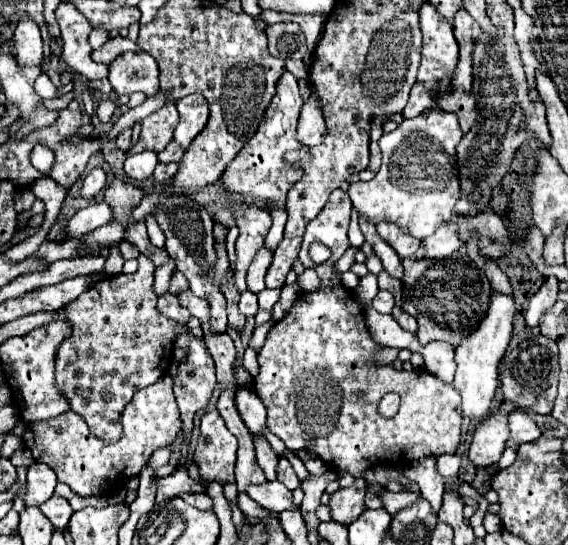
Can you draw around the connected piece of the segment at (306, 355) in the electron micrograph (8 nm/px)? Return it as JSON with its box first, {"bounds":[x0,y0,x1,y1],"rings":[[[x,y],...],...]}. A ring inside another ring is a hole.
{"bounds":[254,190,462,478],"rings":[[[334,190],[334,192],[330,194],[330,200],[326,202],[326,206],[320,210],[320,214],[306,226],[306,234],[304,234],[304,242],[302,242],[302,250],[300,250],[300,256],[298,256],[298,258],[300,258],[300,262],[304,264],[304,268],[314,268],[318,274],[332,274],[332,284],[330,284],[330,286],[324,284],[318,292],[304,292],[304,294],[300,294],[300,296],[296,298],[294,306],[290,308],[290,312],[288,312],[280,322],[276,322],[274,328],[268,332],[268,338],[266,338],[264,346],[260,348],[260,352],[258,352],[258,366],[260,366],[260,372],[258,372],[258,376],[254,378],[254,390],[256,390],[256,394],[260,396],[260,400],[264,402],[266,410],[268,410],[268,428],[270,428],[270,432],[276,434],[276,436],[286,444],[288,450],[300,450],[300,448],[310,450],[310,452],[318,454],[318,456],[322,458],[322,462],[324,462],[328,468],[332,468],[332,470],[336,470],[336,472],[342,472],[342,474],[352,474],[354,478],[362,478],[364,472],[366,472],[370,466],[378,466],[378,464],[384,464],[384,466],[408,466],[408,464],[412,464],[412,462],[416,462],[416,460],[422,460],[422,458],[428,458],[428,456],[454,454],[456,448],[458,448],[458,442],[460,442],[460,424],[462,424],[462,420],[460,420],[460,394],[452,388],[452,384],[440,382],[438,378],[430,376],[425,370],[396,370],[392,368],[392,366],[374,366],[374,364],[372,364],[372,354],[374,354],[376,342],[370,338],[370,332],[368,332],[366,322],[364,322],[364,312],[362,312],[360,304],[356,302],[354,294],[350,294],[350,292],[340,284],[340,274],[332,270],[332,264],[350,248],[350,242],[348,242],[350,212],[352,212],[352,202],[350,202],[348,194],[346,194],[344,190]],[[312,242],[320,242],[320,244],[328,246],[330,252],[332,252],[332,256],[330,256],[326,262],[322,262],[322,264],[314,264],[312,258],[310,258],[310,254],[308,254]],[[390,390],[396,392],[402,402],[400,402],[400,410],[398,410],[398,414],[396,414],[394,418],[384,418],[384,416],[378,414],[378,400],[380,400],[386,392],[390,392]]]}

